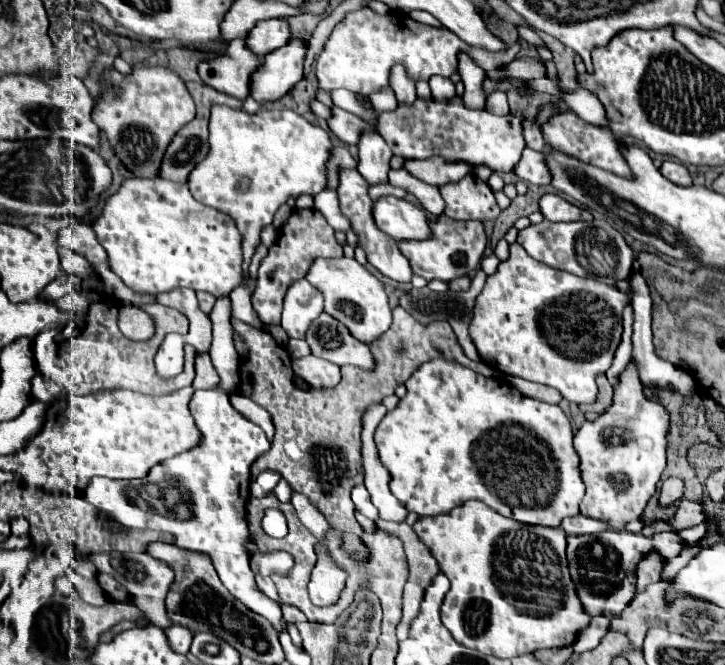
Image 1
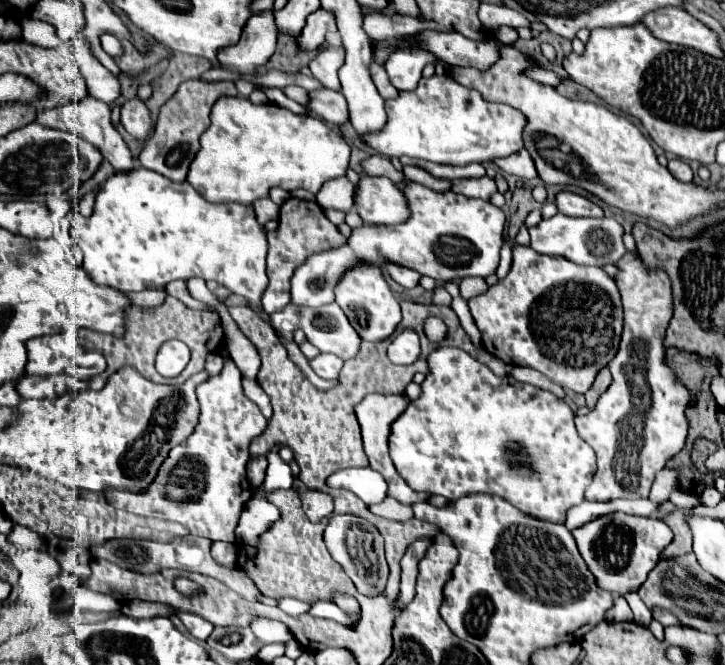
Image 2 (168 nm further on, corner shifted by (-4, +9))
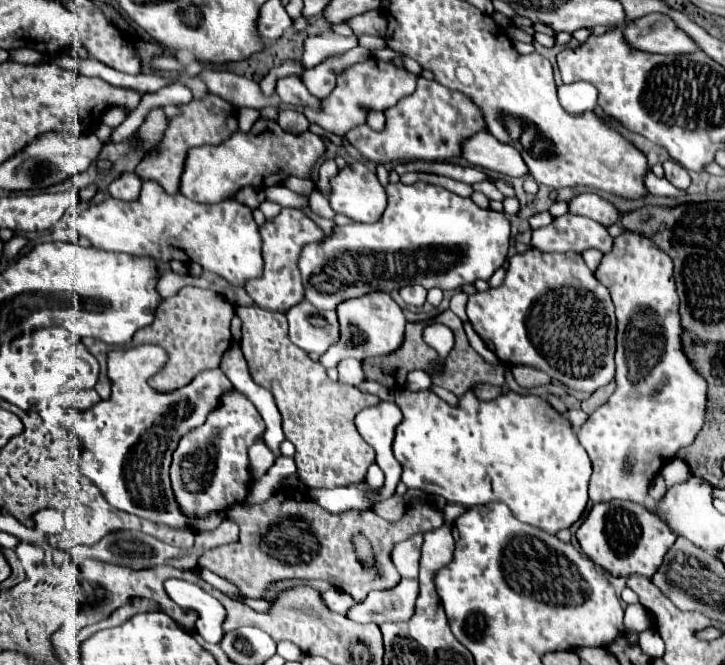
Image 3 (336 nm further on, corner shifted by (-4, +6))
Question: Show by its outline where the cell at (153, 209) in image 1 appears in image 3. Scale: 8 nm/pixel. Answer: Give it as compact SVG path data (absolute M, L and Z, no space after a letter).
M144 182L140 198L132 204L108 198L76 214L80 236L86 236L94 248L126 252L134 256L154 256L160 262L160 274L170 268L170 260L198 262L202 268L226 278L234 286L262 276L262 238L252 210L234 200L218 204L200 204L182 194L168 196L156 182Z

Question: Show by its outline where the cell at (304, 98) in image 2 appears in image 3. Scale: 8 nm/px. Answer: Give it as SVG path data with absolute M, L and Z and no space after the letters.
M204 68L200 72L200 76L204 78L204 82L208 84L208 90L212 94L226 98L226 102L230 102L238 110L240 108L262 110L266 106L278 106L280 104L280 98L276 94L264 96L258 82L252 82L246 76L238 76L234 72L226 72L226 70L220 70L220 72L208 70L208 68Z

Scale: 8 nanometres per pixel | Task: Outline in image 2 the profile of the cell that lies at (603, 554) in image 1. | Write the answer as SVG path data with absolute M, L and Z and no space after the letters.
M612 513L586 523L572 531L580 555L590 573L596 577L598 587L616 593L636 593L646 581L648 573L656 567L660 551L672 541L672 531L664 521L652 517L634 517L626 513Z

